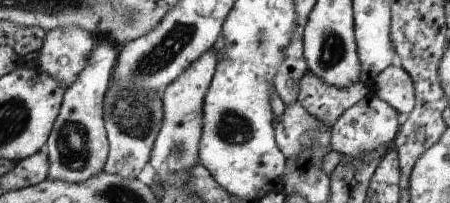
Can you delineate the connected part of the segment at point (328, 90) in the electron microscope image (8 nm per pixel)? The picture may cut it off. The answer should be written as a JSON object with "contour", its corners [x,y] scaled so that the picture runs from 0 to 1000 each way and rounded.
{"contour":[[[684,350],[669,389],[660,507],[720,621],[738,631],[773,532],[809,488],[816,463],[818,433],[802,399],[773,438],[749,433]]]}

